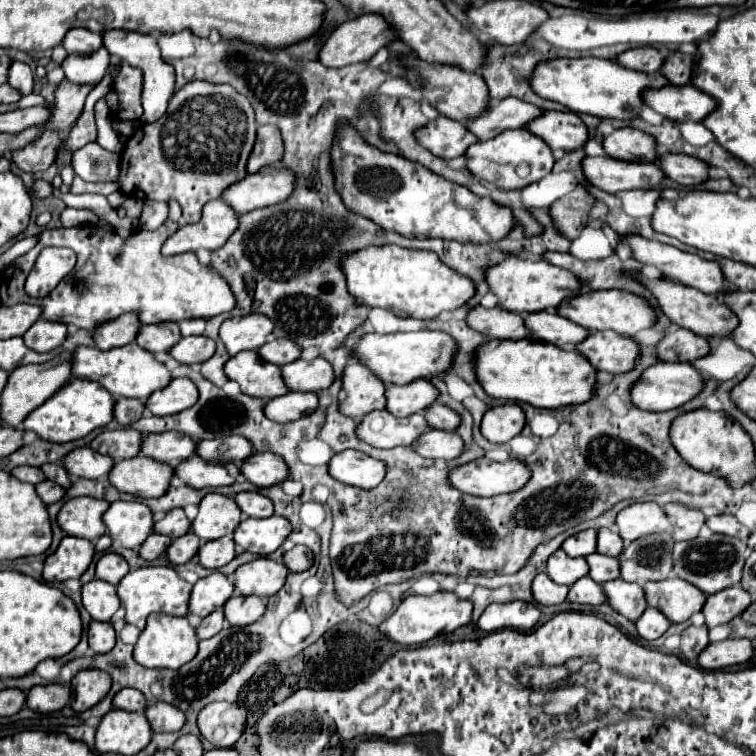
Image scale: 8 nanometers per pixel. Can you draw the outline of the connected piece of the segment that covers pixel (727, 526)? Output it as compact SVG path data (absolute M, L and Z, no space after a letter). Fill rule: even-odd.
M732 514L710 516L710 518L706 518L706 526L712 532L726 534L726 536L734 536L734 538L748 538L750 536L750 530L746 526L742 526Z

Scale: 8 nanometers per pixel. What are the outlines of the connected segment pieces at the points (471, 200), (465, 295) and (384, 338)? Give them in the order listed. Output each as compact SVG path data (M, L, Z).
M338 122L330 170L338 196L348 210L406 238L446 238L488 244L504 238L514 228L514 218L508 208L494 204L490 198L478 198L468 188L448 182L400 154L374 150L374 146L362 142L362 134L358 134L354 126L346 126L346 122Z
M368 246L368 250L356 250L342 258L342 272L346 274L346 284L350 294L370 306L386 308L400 318L430 320L444 310L454 310L464 306L472 294L474 284L450 270L434 252L408 250L398 246Z
M420 330L420 332L394 332L394 334L364 334L354 346L354 358L374 372L384 384L408 384L416 378L446 372L454 354L454 340L444 332Z

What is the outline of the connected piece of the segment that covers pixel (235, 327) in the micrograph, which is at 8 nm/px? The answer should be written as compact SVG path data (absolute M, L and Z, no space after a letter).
M248 314L240 318L228 318L220 326L220 340L230 356L242 350L258 350L268 342L274 324L264 314Z

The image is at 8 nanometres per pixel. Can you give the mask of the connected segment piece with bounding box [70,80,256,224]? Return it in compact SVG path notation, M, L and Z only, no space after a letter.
M192 80L174 90L166 114L154 124L138 126L126 138L120 174L116 182L90 184L74 176L72 194L112 194L122 192L138 200L178 200L184 212L184 222L200 220L206 202L218 198L224 188L246 176L246 160L256 140L256 122L250 100L238 94L230 84L212 84Z

